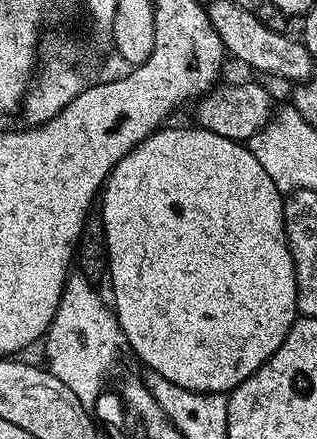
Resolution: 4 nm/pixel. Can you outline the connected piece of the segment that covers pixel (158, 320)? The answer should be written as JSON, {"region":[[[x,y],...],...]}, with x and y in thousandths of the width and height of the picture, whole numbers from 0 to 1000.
{"region":[[[631,287],[533,289],[498,292],[451,323],[438,323],[438,333],[413,339],[350,387],[312,446],[312,481],[331,517],[331,567],[344,581],[338,640],[356,654],[350,699],[369,713],[391,781],[420,790],[423,806],[461,829],[454,836],[467,845],[606,893],[719,897],[792,852],[804,852],[804,843],[817,843],[817,834],[830,834],[830,825],[842,825],[868,797],[880,797],[893,770],[905,770],[905,752],[918,752],[943,718],[931,606],[896,515],[902,449],[874,431],[868,415],[855,415],[842,387],[817,378],[804,351],[792,351],[763,321],[703,314]]]}

